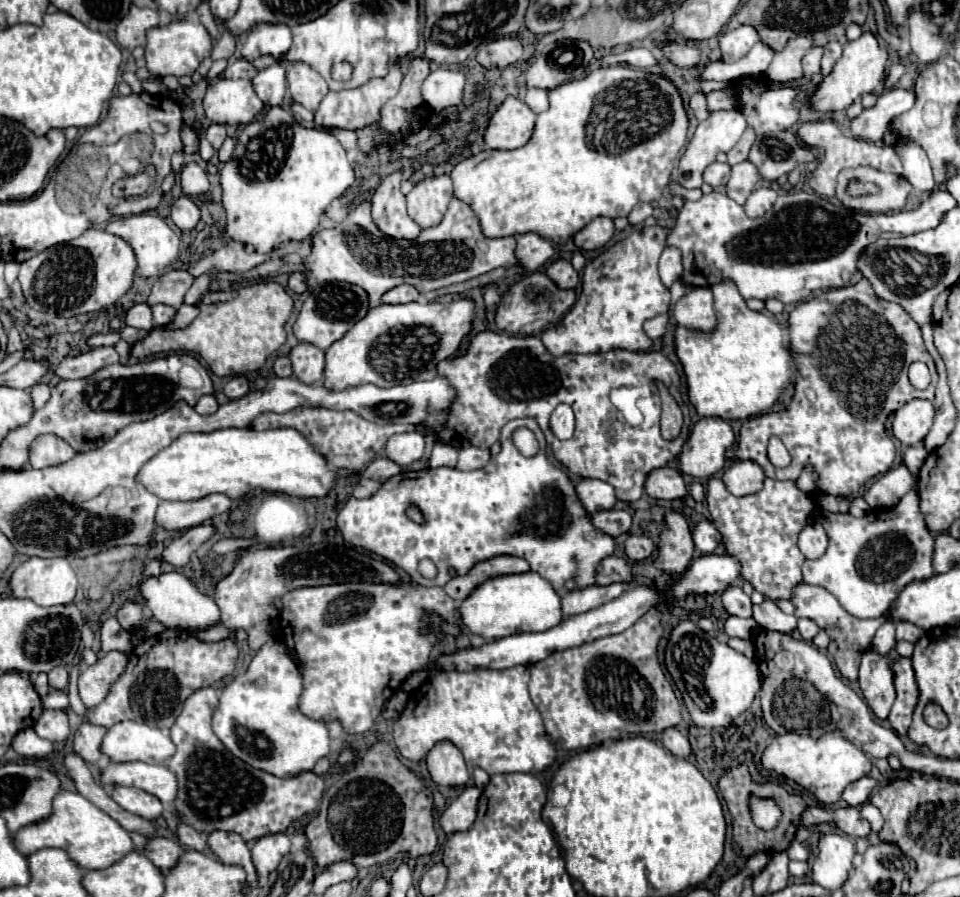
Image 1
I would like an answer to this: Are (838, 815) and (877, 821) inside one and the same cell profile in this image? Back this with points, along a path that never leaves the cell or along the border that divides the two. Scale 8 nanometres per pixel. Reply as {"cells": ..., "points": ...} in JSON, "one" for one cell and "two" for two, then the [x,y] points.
{"cells":"two","points":[[860,807],[861,816],[865,820],[867,820],[867,822],[869,822],[869,824],[871,825],[872,833]]}

